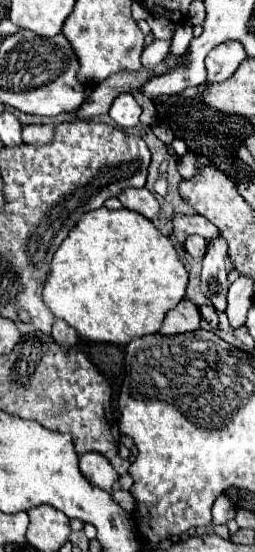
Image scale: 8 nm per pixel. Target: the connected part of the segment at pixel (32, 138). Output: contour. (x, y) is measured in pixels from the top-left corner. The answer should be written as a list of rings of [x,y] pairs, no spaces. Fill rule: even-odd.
[[[26,125],[22,131],[24,143],[32,145],[46,145],[54,139],[56,127],[54,125]]]

